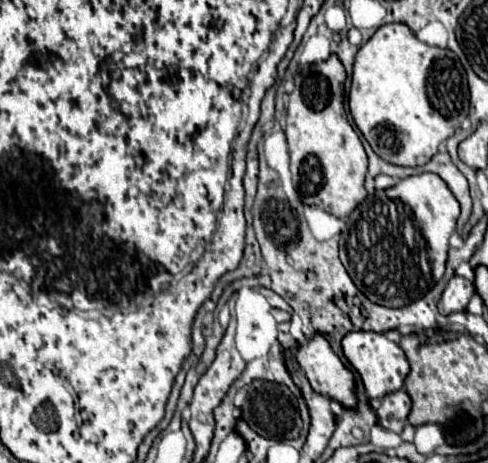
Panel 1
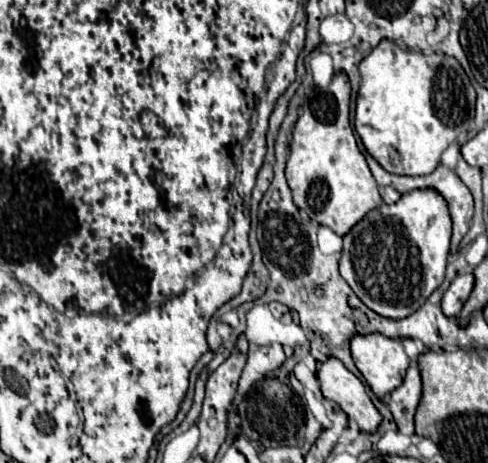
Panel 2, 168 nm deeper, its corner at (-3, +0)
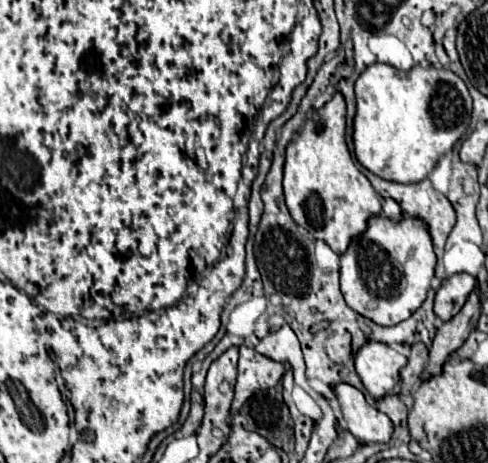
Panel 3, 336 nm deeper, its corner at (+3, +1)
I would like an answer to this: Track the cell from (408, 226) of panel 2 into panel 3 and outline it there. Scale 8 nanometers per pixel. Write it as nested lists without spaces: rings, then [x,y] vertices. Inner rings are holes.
[[[376,214],[368,220],[366,230],[340,254],[340,290],[352,310],[380,326],[394,326],[412,316],[424,302],[430,280],[434,278],[434,268],[434,244],[422,220],[406,214],[402,220]]]

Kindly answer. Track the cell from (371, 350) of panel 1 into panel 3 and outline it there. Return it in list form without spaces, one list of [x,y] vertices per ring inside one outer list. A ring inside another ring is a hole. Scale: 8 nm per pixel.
[[[370,340],[356,352],[354,364],[364,388],[374,398],[382,398],[394,392],[398,372],[406,364],[406,356],[392,350],[388,344]]]

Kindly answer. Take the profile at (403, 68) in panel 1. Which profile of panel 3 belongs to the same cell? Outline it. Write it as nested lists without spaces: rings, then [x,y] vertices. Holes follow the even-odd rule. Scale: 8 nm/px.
[[[374,62],[356,80],[356,100],[358,110],[354,116],[354,154],[358,162],[384,180],[394,180],[400,184],[424,180],[432,168],[438,164],[440,156],[448,152],[468,130],[472,114],[472,98],[466,84],[458,74],[444,74],[448,68],[414,66],[410,72],[402,72],[390,64]]]

